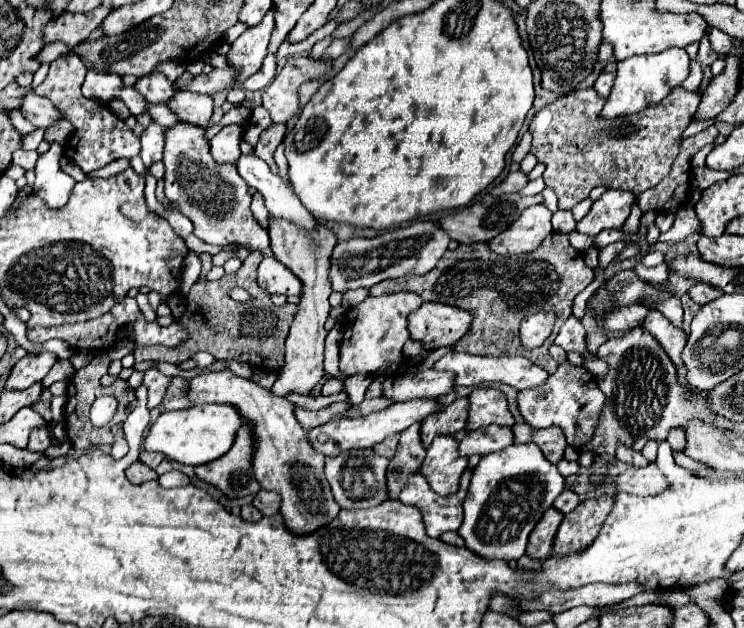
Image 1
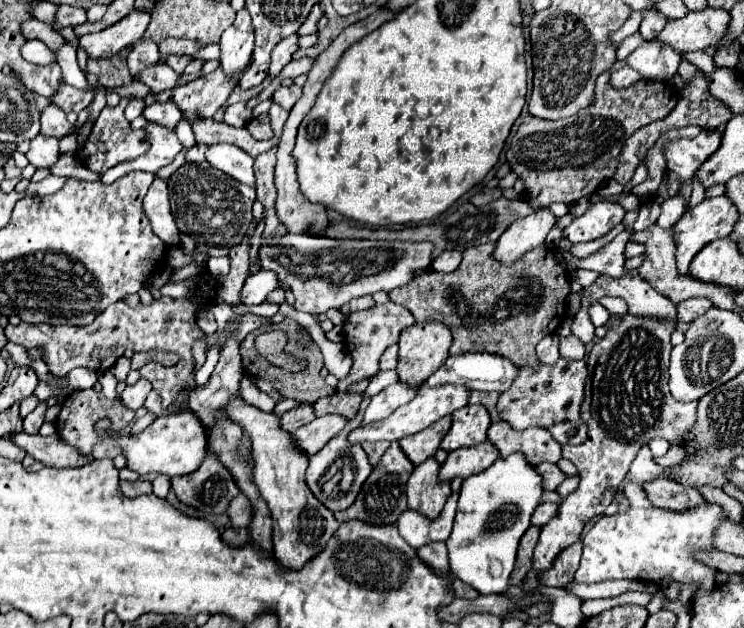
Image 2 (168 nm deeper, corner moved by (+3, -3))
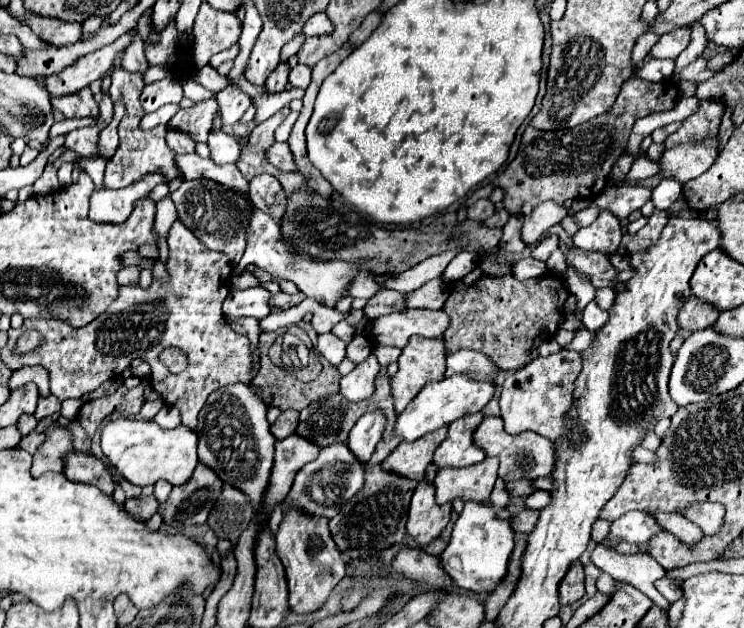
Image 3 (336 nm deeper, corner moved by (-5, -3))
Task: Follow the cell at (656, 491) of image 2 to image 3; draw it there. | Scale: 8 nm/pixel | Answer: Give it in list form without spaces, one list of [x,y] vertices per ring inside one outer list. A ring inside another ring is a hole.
[[[696,503],[684,511],[684,517],[694,521],[706,535],[714,535],[724,519],[724,507],[720,503]]]

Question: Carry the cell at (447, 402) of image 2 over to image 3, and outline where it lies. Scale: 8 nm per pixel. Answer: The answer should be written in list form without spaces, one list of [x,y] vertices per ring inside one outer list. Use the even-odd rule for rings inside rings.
[[[452,375],[442,381],[432,381],[428,383],[410,403],[408,409],[404,409],[398,415],[396,423],[396,433],[402,435],[406,441],[416,441],[422,435],[440,429],[442,425],[450,425],[452,421],[482,411],[482,407],[494,397],[496,385],[490,381],[478,381],[478,379],[468,379],[468,375]]]

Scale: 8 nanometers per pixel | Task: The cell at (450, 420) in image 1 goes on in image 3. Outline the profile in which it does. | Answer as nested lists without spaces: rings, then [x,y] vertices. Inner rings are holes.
[[[440,427],[438,431],[428,433],[416,441],[402,441],[392,451],[392,455],[388,455],[388,459],[382,463],[382,469],[390,471],[390,473],[398,473],[406,479],[422,481],[424,471],[430,465],[436,447],[446,437],[446,431],[448,431],[446,427]]]

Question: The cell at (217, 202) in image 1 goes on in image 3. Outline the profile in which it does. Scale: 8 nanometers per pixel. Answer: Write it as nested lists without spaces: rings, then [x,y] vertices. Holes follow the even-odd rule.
[[[196,179],[196,181],[184,181],[174,193],[172,201],[178,209],[178,219],[212,251],[220,251],[230,257],[230,261],[238,263],[244,245],[246,245],[246,227],[248,227],[248,199],[236,195],[234,191],[220,187],[218,183],[212,183],[208,179]]]

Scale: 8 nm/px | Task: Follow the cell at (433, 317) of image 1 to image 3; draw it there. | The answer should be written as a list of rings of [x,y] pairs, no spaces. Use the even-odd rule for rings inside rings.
[[[412,337],[398,359],[398,373],[390,377],[396,413],[402,413],[426,383],[444,377],[444,369],[444,341]]]

